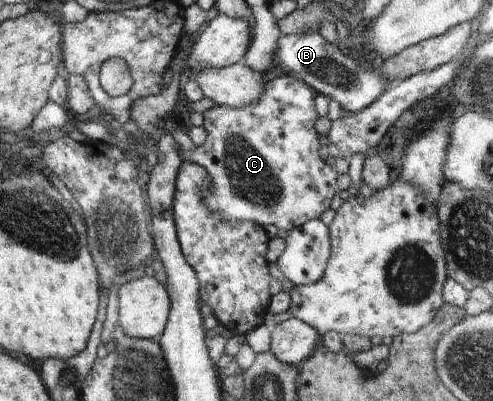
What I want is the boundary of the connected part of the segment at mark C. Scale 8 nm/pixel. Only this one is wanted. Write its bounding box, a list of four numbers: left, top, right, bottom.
[183,73,338,231]

